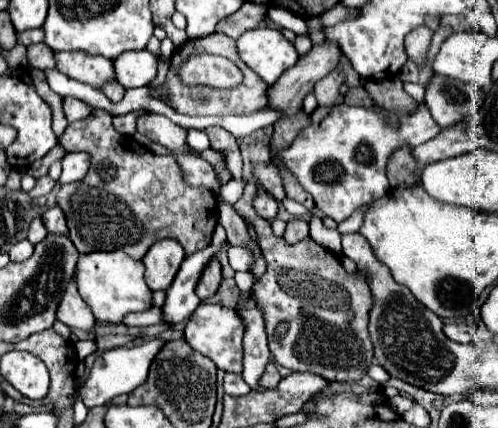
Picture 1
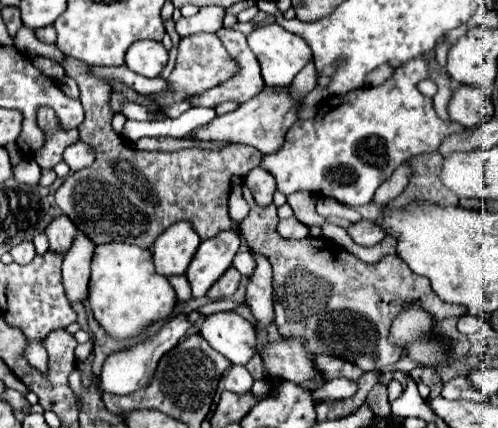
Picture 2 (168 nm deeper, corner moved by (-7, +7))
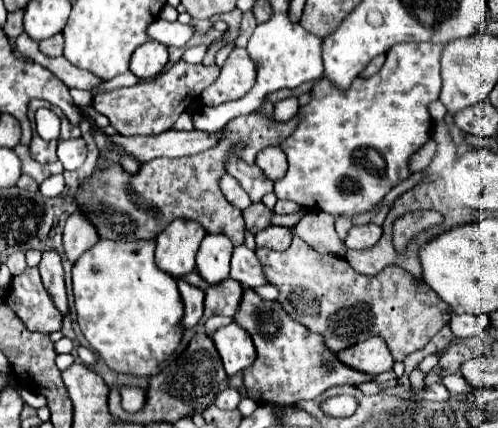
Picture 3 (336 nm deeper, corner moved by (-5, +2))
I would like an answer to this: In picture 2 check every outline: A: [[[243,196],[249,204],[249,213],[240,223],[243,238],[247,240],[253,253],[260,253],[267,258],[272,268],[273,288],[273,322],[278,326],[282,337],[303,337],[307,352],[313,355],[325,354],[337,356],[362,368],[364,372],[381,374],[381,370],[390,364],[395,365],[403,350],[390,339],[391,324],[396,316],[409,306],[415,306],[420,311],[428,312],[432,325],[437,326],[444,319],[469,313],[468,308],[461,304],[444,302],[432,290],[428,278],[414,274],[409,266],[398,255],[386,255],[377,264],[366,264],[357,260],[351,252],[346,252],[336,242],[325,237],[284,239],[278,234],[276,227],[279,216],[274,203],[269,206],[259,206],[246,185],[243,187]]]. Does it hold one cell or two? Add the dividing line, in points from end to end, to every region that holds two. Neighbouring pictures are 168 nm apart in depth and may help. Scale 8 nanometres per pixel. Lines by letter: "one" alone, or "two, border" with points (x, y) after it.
A: one

